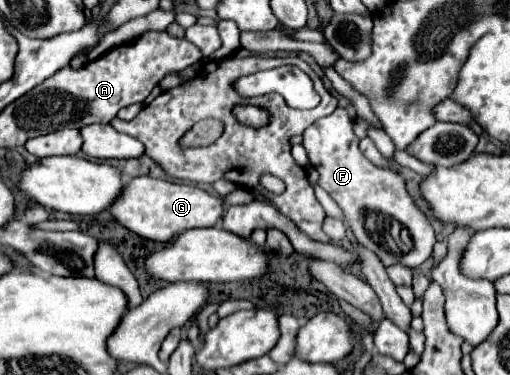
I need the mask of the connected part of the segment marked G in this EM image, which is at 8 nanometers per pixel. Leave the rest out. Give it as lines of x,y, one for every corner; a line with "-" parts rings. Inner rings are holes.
138,176
124,186
122,196
110,206
112,216
142,238
170,242
176,234
190,228
216,226
224,216
224,200
192,184
178,184
150,176

